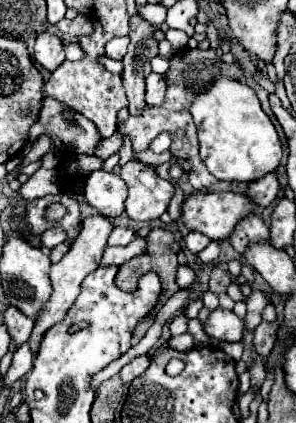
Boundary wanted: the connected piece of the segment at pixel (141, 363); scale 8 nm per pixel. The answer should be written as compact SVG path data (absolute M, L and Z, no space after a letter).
M138 355L134 361L130 361L122 371L120 371L120 377L124 383L132 383L138 375L142 375L150 365L150 355Z

